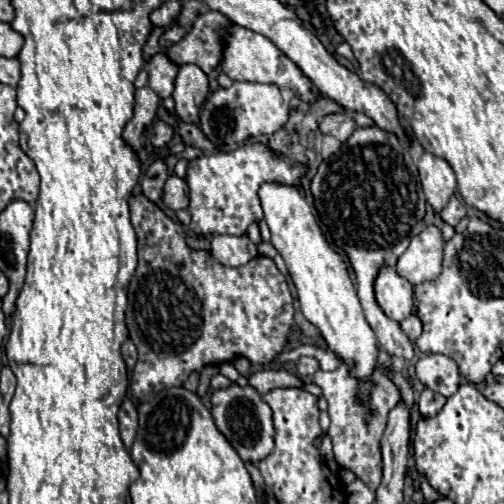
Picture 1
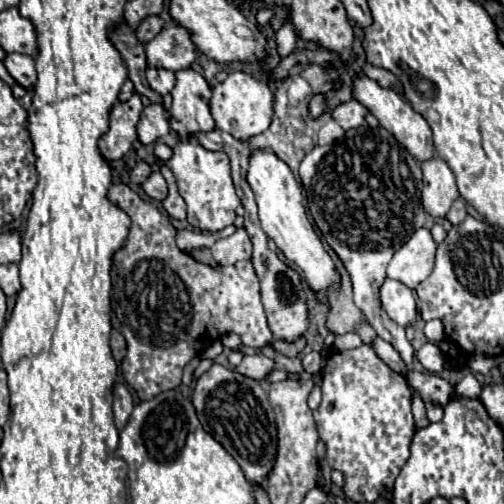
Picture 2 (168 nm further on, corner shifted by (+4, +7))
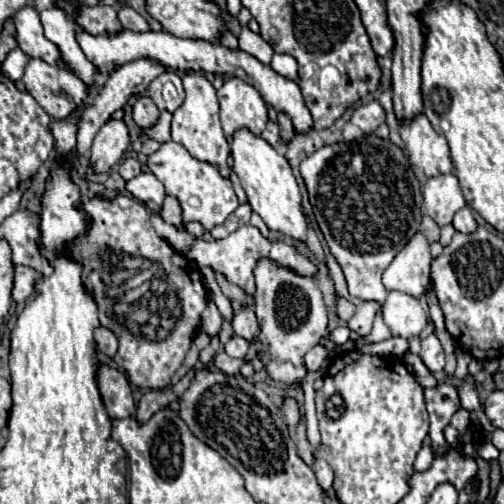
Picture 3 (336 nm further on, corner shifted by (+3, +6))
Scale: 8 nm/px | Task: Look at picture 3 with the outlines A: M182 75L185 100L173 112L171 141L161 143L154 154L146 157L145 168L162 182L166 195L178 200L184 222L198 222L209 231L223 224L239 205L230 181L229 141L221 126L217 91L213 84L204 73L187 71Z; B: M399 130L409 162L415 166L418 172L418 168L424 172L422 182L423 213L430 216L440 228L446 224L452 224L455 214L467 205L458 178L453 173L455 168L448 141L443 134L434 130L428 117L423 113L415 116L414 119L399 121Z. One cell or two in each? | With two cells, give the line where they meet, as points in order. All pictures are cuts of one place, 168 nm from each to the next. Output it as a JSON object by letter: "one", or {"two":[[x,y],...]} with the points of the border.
{"A":{"two":[[171,141],[180,143],[197,159],[211,163],[229,180]]},"B":{"two":[[452,173],[440,173],[424,178]]}}

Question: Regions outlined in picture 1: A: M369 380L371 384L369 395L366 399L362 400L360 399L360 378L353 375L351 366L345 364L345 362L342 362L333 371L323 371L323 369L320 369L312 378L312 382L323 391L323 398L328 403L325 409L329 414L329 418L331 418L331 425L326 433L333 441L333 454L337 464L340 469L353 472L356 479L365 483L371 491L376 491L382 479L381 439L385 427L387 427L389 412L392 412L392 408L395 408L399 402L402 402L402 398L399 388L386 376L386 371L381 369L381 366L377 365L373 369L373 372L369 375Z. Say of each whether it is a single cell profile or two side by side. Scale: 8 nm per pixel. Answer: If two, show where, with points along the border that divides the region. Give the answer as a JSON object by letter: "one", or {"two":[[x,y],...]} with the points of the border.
{"A":"one"}

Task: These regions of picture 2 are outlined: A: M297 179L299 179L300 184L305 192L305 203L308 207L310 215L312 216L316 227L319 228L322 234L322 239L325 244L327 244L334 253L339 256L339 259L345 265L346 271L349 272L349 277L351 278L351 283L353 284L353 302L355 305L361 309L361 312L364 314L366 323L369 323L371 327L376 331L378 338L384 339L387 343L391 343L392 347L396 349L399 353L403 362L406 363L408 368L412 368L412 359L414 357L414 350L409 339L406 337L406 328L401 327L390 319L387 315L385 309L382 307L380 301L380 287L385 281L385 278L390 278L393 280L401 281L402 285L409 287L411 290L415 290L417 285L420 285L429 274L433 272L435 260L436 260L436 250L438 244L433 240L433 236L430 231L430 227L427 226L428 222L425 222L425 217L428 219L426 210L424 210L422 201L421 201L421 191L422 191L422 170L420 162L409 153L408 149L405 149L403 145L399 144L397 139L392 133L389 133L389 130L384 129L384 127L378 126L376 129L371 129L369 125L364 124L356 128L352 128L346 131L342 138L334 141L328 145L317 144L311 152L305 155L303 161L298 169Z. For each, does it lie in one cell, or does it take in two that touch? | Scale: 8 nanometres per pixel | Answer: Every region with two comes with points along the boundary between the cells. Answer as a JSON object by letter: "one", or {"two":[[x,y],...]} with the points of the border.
{"A":{"two":[[426,225],[420,226],[392,255],[385,269],[386,277]]}}

